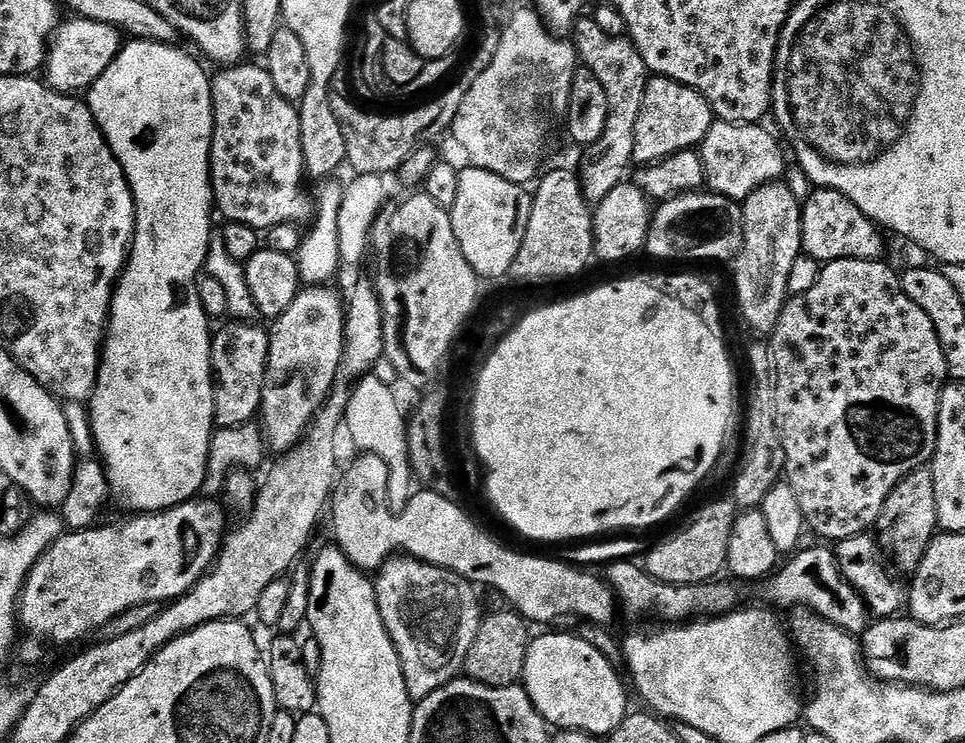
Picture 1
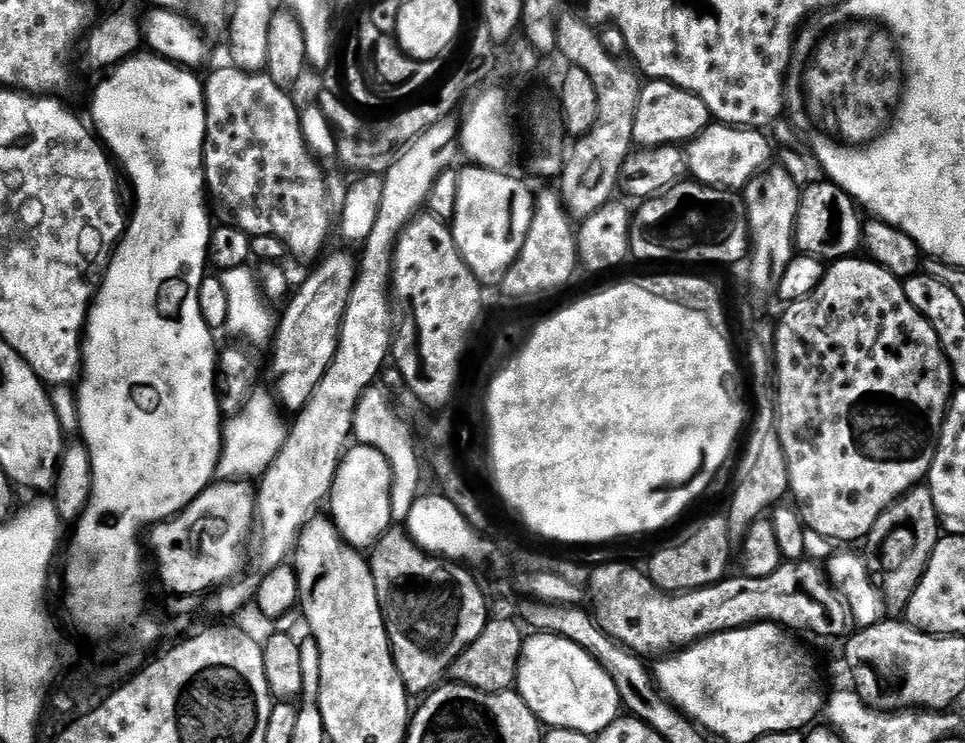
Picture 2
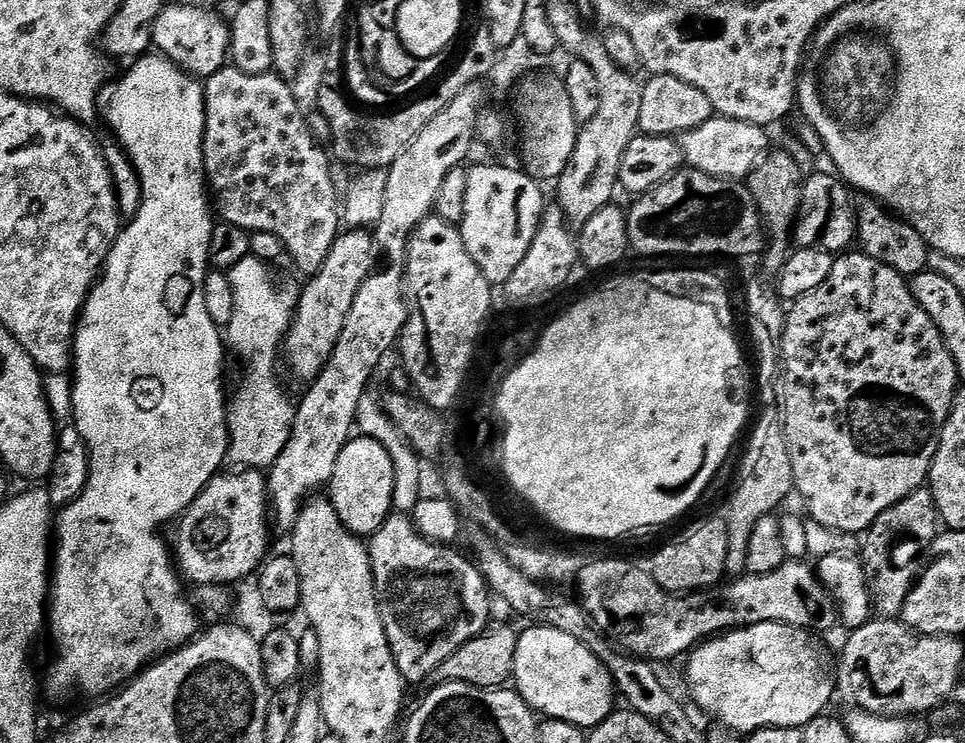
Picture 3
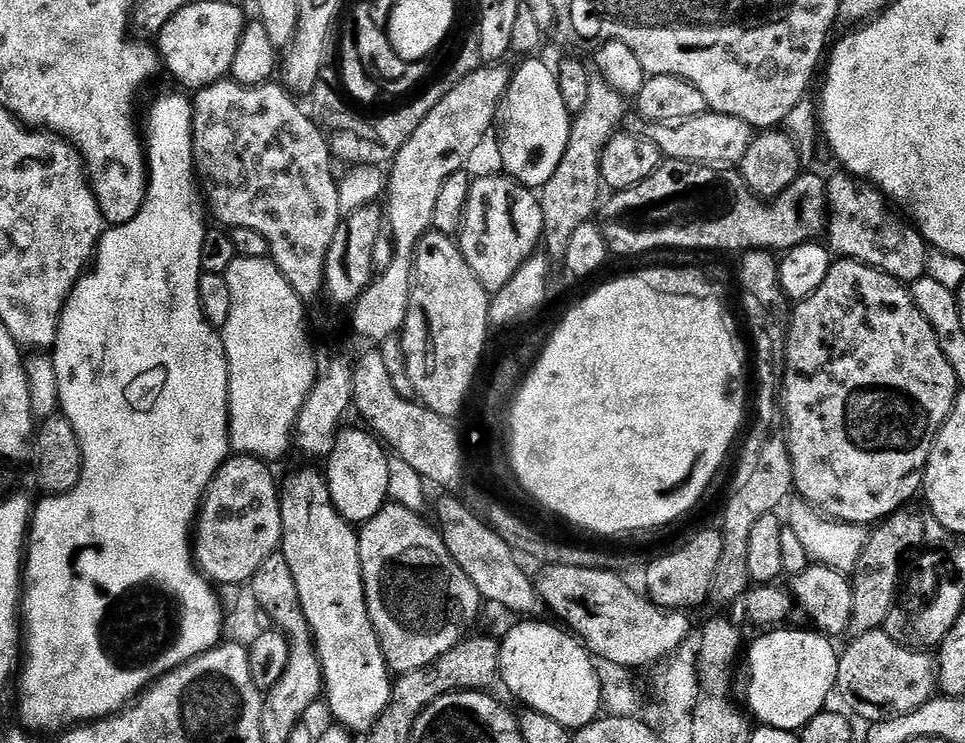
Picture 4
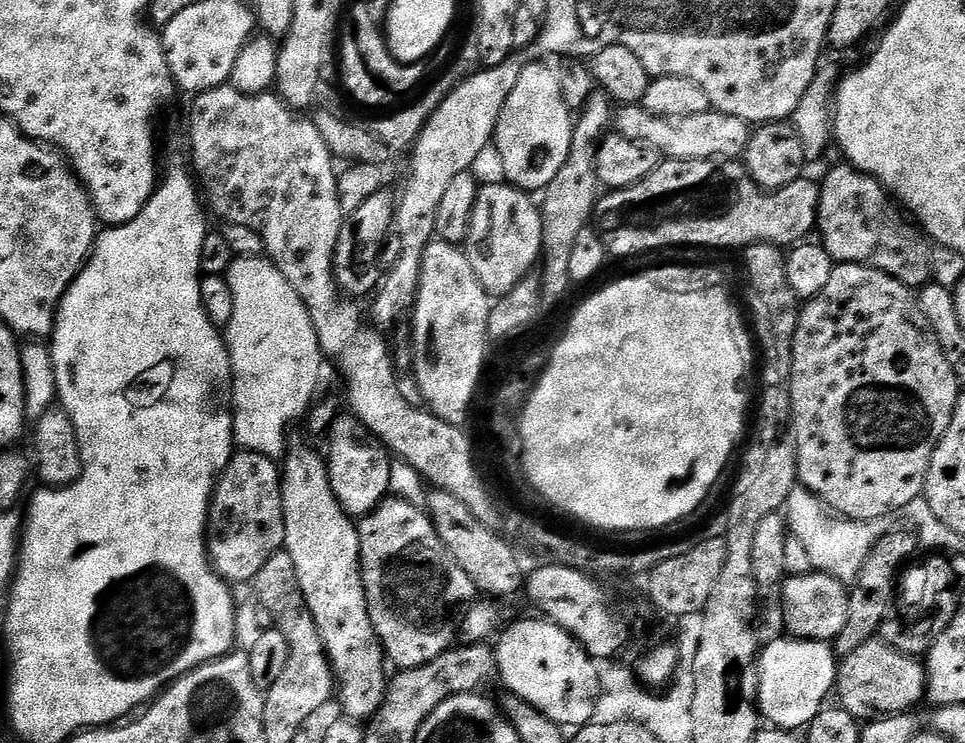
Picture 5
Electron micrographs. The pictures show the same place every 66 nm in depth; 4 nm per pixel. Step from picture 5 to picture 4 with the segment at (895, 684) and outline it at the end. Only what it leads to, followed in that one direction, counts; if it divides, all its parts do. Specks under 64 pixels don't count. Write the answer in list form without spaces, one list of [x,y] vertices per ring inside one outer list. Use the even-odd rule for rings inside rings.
[[[883,630],[855,637],[848,649],[839,653],[836,687],[848,703],[849,713],[857,712],[864,722],[905,716],[933,699],[938,692],[938,664],[927,651],[899,644]]]

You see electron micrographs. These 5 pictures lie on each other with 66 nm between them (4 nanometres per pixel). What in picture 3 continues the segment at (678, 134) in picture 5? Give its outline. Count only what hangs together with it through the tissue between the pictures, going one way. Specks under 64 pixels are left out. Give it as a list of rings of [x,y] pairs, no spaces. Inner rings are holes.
[[[714,114],[702,126],[683,133],[678,143],[684,155],[684,164],[704,172],[707,176],[716,176],[719,180],[743,181],[752,169],[760,163],[769,151],[768,136],[763,127],[741,120],[729,120],[727,116]]]

